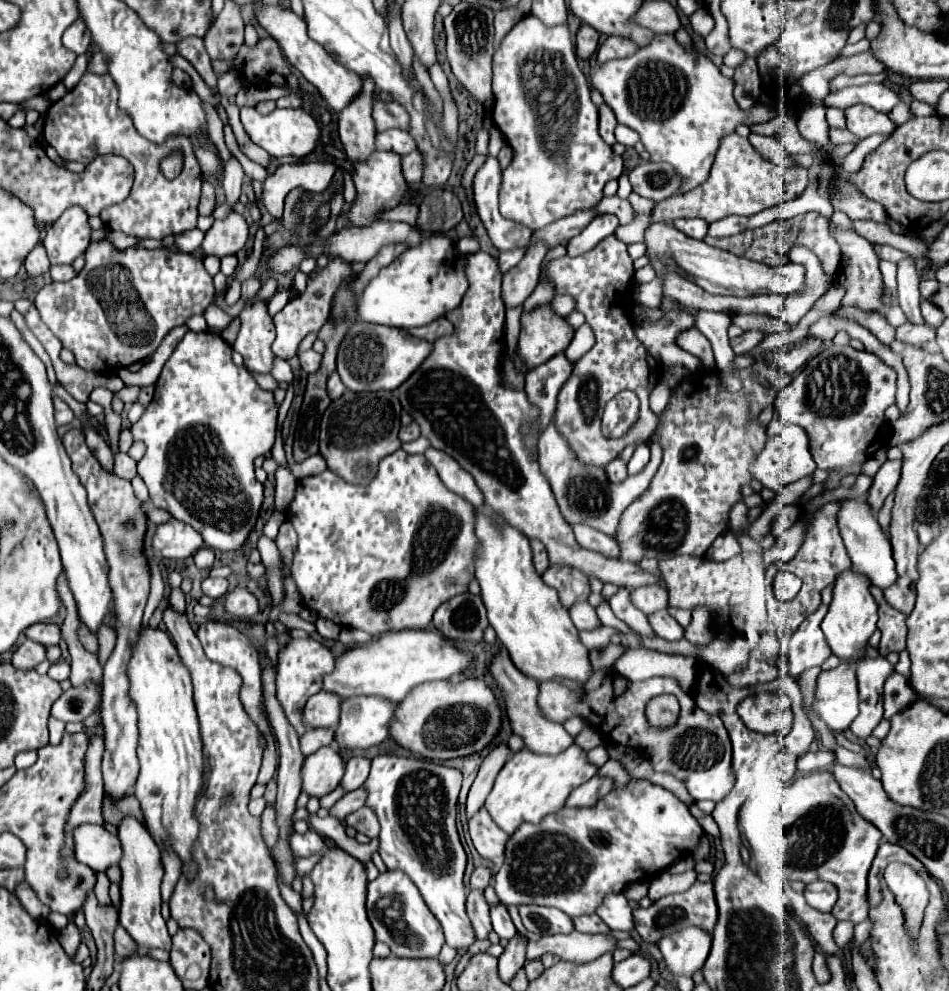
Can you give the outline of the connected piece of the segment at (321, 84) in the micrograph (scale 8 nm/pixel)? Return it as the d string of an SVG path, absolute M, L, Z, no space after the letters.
M260 3L254 5L254 13L258 23L280 43L284 55L288 57L290 65L296 67L324 97L324 101L328 103L328 107L334 113L340 113L344 107L348 107L362 91L362 79L354 79L354 75L350 75L350 71L346 71L344 67L338 67L338 63L334 63L334 59L330 59L330 55L326 55L324 47L314 43L308 33L306 33L306 21L300 19L298 15L294 15L290 9L284 9L280 5L268 5L262 7Z

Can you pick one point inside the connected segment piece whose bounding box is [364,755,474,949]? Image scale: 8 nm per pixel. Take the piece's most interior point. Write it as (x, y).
(415, 800)

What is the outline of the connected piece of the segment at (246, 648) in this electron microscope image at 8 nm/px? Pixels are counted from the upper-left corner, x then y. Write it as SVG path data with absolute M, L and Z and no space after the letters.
M218 621L202 623L200 629L196 631L196 635L198 635L198 639L204 647L204 653L210 661L232 667L242 675L242 679L244 679L242 681L242 703L246 707L246 713L254 719L254 723L258 723L258 727L262 727L262 733L268 733L268 721L262 717L262 707L264 707L262 705L262 681L260 681L262 669L260 669L258 651L254 649L254 645L240 631L236 631L232 625L218 623Z

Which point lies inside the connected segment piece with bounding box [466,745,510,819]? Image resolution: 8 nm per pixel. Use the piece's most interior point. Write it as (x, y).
(493, 763)

